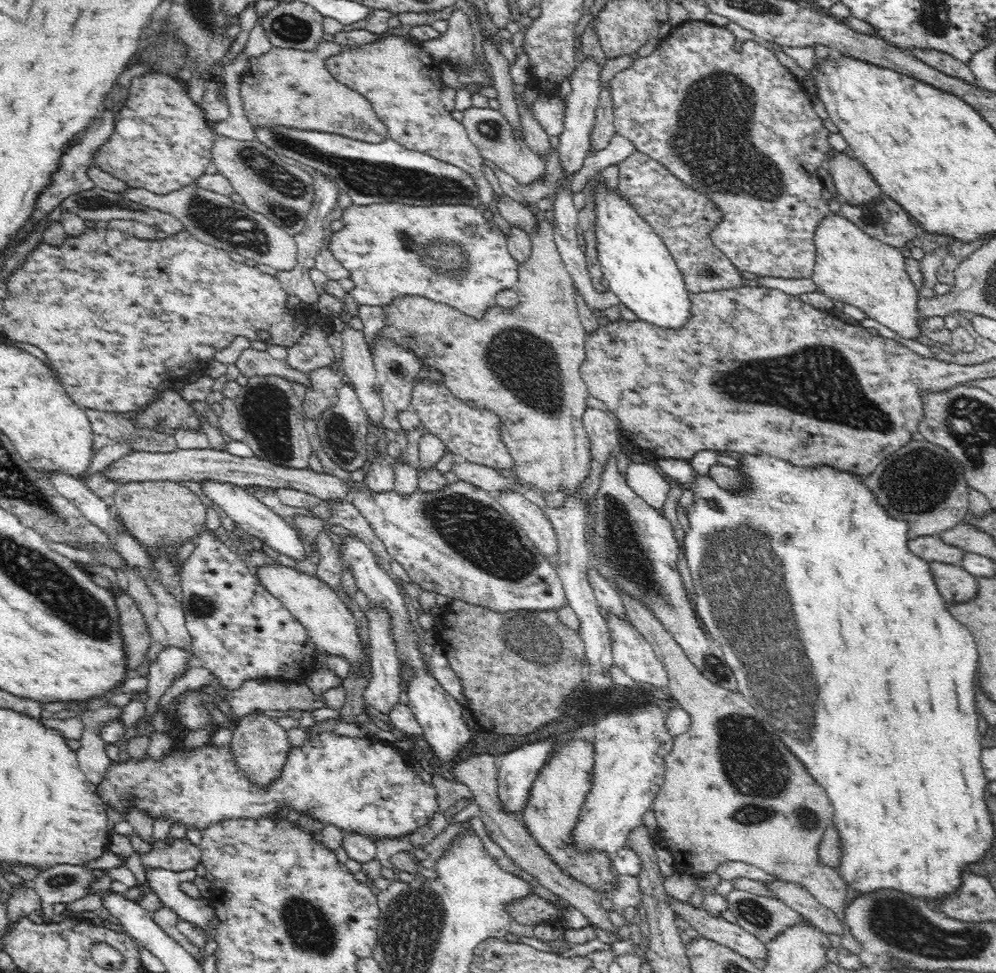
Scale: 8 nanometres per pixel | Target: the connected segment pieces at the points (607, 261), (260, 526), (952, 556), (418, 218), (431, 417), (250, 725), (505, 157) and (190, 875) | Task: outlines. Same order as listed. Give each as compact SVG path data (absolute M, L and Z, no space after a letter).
M597 174L595 177L599 183L594 188L597 256L602 264L604 278L610 284L610 290L640 318L640 321L646 320L646 323L654 324L656 327L678 329L690 318L691 306L690 292L683 283L682 273L671 258L670 251L666 250L666 245L662 244L662 238L648 226L642 215L635 214L634 207L626 203L626 200L610 194L610 187L606 187L608 174Z
M203 481L202 490L209 500L217 504L236 526L259 538L262 543L280 553L281 556L286 555L296 561L303 561L310 555L311 549L305 539L300 537L278 514L272 512L243 487L224 482Z
M918 536L918 538L910 537L910 539L910 551L924 561L962 567L963 551L956 546L946 544L940 537Z
M392 200L382 204L353 204L344 210L341 220L344 223L343 228L339 231L334 231L328 236L327 247L338 261L350 271L351 279L355 285L350 295L359 305L385 307L392 304L394 299L398 299L402 295L421 296L434 302L444 303L464 315L478 319L484 316L484 312L488 308L496 305L494 298L496 298L498 292L513 290L516 282L519 280L518 268L520 268L522 263L516 261L514 257L510 257L510 251L506 247L506 235L500 231L500 227L496 227L494 221L487 220L475 207L454 204L440 206L407 205L398 204Z
M414 380L412 388L412 408L420 417L421 424L424 424L430 433L436 435L447 446L453 454L460 454L460 457L489 466L490 468L513 470L515 462L509 449L501 437L501 428L504 421L496 412L490 412L487 408L468 408L464 400L454 398L452 391L446 390L442 383L428 384L428 382L417 382Z
M261 712L242 716L236 724L230 722L229 726L233 729L233 736L226 740L226 746L230 748L237 766L248 775L248 779L260 789L276 780L287 765L288 754L293 747L286 730L272 720L272 717L266 717Z
M466 108L457 115L459 122L464 125L470 141L479 149L484 161L500 167L502 171L510 173L518 182L530 184L546 176L545 159L536 155L525 139L514 135L511 124L506 117L498 110L488 108Z
M145 868L147 890L154 892L165 906L169 906L181 920L187 920L193 926L198 926L210 936L210 920L214 920L214 909L206 899L194 899L182 888L185 881L192 882L196 878L195 870L172 872L164 868Z

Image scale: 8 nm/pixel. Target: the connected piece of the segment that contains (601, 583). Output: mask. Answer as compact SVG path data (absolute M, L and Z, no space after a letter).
M589 567L587 572L587 579L592 587L594 598L598 601L598 606L603 606L610 612L610 615L615 616L616 619L625 620L629 622L626 615L626 609L623 605L619 590L614 588L614 585L594 568Z

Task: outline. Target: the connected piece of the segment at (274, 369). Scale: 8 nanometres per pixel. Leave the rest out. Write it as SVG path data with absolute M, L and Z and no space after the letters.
M252 347L243 349L235 365L246 377L279 376L311 388L309 376L305 372L292 368L292 365L286 360L273 358L267 351L260 351Z

